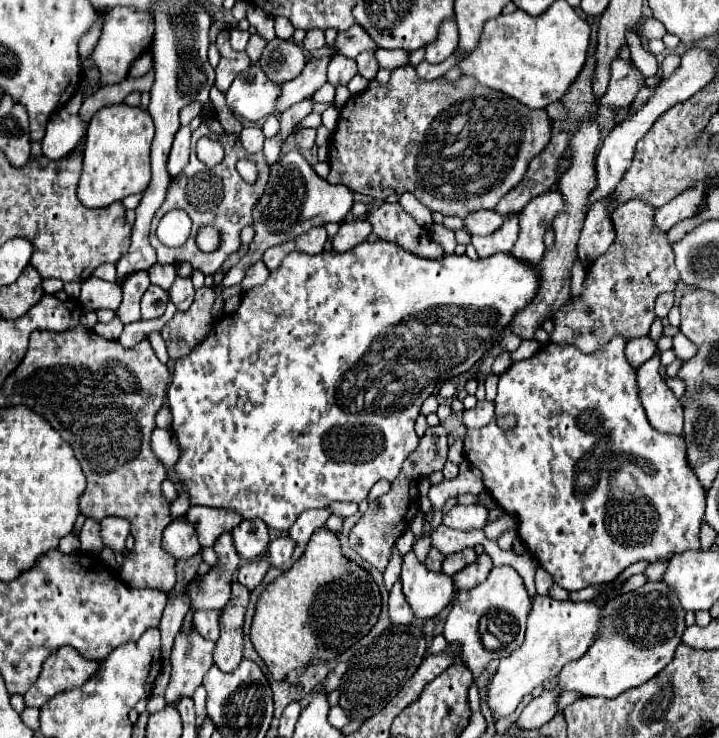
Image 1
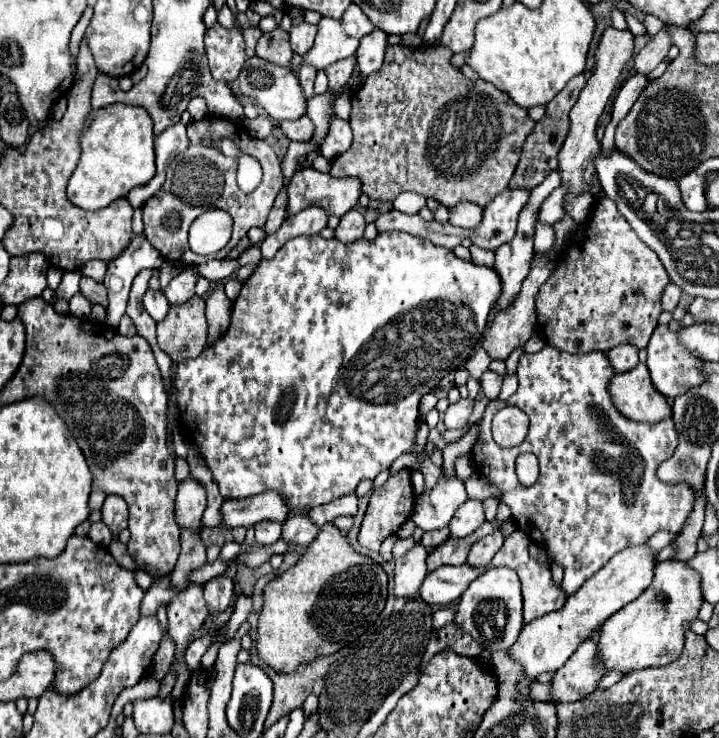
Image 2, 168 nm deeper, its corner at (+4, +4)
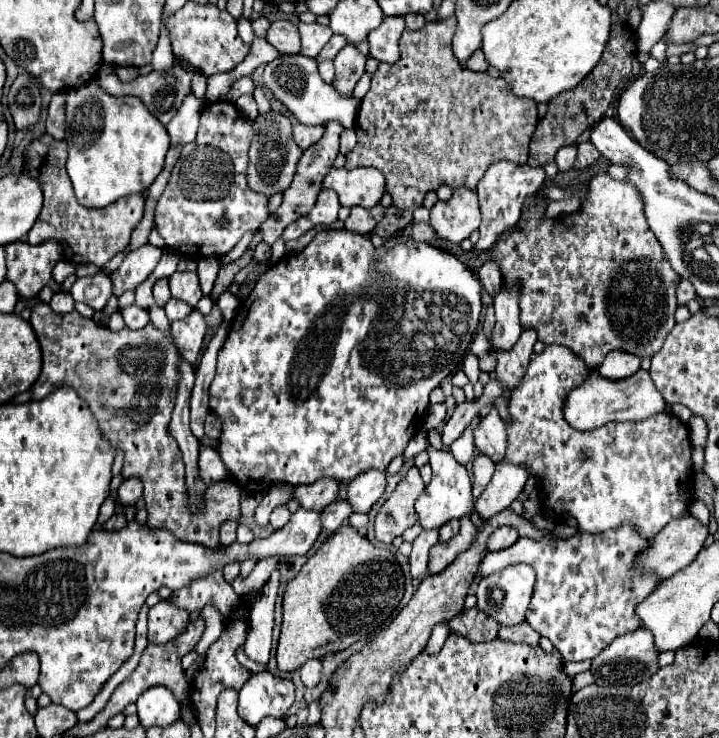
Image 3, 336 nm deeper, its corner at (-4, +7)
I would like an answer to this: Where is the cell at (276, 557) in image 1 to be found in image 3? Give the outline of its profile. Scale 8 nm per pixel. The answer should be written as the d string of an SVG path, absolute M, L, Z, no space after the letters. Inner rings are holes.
M339 497L335 503L323 509L323 529L329 529L329 531L339 529L349 519L351 513L353 513L353 507L349 505L349 501L345 497Z

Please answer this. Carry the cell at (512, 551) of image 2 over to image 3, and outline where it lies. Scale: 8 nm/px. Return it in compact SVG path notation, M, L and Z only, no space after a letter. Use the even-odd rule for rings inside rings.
M623 523L617 529L609 529L595 535L579 531L569 539L557 539L551 533L545 533L543 539L519 537L511 547L501 551L491 551L485 555L485 559L481 561L481 577L487 577L487 573L499 571L513 563L527 563L535 567L537 583L525 619L541 637L551 639L551 643L559 649L565 661L585 661L585 659L595 659L615 637L637 631L641 627L635 609L643 599L647 599L659 587L661 581L655 573L633 571L631 565L649 545L651 539L637 533L637 529L631 523Z

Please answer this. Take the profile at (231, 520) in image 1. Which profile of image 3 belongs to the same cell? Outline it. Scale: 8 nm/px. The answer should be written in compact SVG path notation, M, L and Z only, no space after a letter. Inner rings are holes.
M319 479L311 485L297 485L295 489L295 499L301 501L301 507L305 509L325 509L329 503L333 503L339 495L341 481L337 479Z

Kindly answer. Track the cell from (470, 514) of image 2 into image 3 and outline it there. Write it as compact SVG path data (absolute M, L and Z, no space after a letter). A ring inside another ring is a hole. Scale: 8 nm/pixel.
M509 461L497 463L497 469L491 477L491 483L481 493L475 513L477 517L493 517L499 511L505 511L523 491L527 479L531 477L527 465L515 465Z

